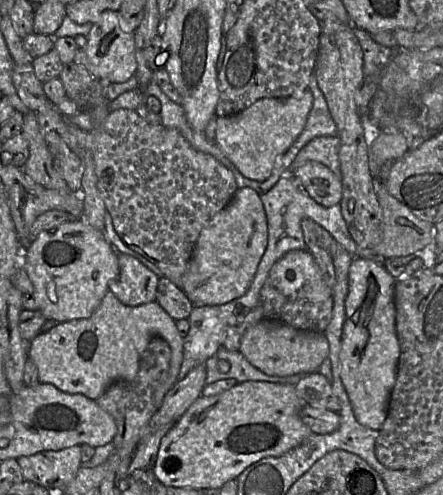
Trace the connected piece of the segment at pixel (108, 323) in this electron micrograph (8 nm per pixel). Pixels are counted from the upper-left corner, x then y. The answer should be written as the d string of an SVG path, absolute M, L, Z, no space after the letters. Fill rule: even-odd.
M109 290L91 317L58 323L49 331L40 332L28 342L28 352L37 367L40 383L52 384L68 394L83 394L95 401L113 383L132 381L137 376L140 356L156 336L163 338L171 349L166 381L159 384L154 394L157 411L165 395L178 381L183 362L183 338L175 320L157 301L126 306Z

